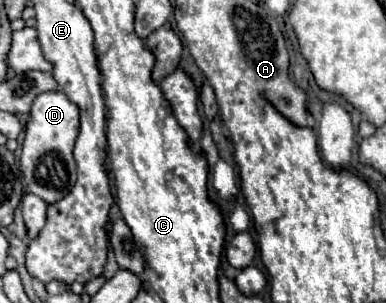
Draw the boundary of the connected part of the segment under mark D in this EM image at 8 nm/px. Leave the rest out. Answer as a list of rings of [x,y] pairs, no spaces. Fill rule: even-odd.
[[[61,91],[41,93],[33,101],[25,125],[25,139],[21,145],[19,167],[27,191],[39,195],[47,203],[55,203],[63,199],[75,185],[77,165],[75,165],[73,149],[79,135],[79,121],[81,121],[79,107]]]

